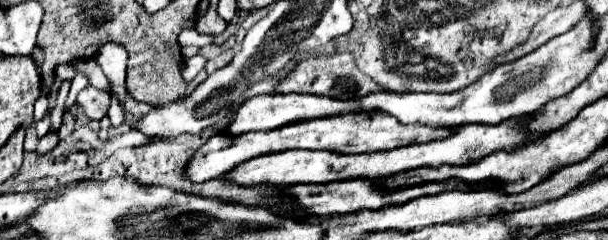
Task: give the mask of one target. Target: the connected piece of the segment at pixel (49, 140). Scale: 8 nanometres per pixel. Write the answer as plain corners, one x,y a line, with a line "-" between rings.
47,133
43,139
39,139
39,145
37,145
37,153
39,155
43,155
43,153
47,153
47,151
51,151
55,145
59,143
59,135
57,133

